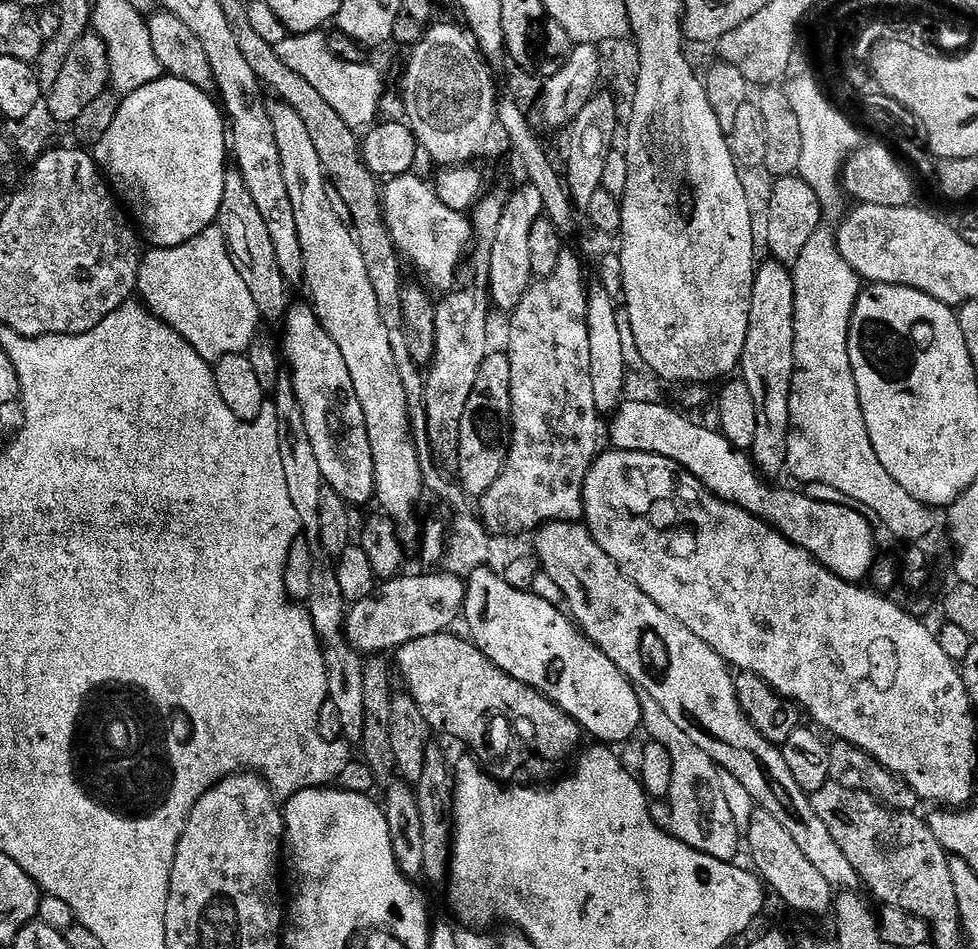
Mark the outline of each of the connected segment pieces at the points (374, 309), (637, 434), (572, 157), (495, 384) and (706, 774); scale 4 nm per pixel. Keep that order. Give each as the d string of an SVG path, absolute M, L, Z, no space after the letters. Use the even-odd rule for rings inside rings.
M283 102L269 103L268 113L270 126L274 126L274 142L278 142L278 158L282 158L290 206L294 206L298 242L302 242L303 283L308 284L312 295L310 303L326 334L330 334L338 350L342 350L358 402L362 402L362 414L366 414L366 434L370 434L370 454L374 454L375 503L380 503L379 511L396 523L400 541L405 546L415 545L422 528L419 523L416 525L412 515L420 495L426 492L424 475L416 439L412 437L406 386L402 386L402 374L394 350L390 350L390 334L386 334L386 322L382 322L378 298L374 295L374 286L370 286L366 261L362 259L356 234L330 187L328 173L322 166L322 158L318 158L306 122L302 122L298 110Z
M625 399L611 415L612 425L606 428L607 439L608 436L612 439L611 447L617 452L645 452L670 458L670 462L698 478L707 492L765 520L838 578L851 584L869 579L872 565L878 559L876 532L872 529L873 521L859 507L830 506L830 502L806 498L802 490L770 488L747 451L737 449L715 427L703 428L690 417L683 416L688 414L680 412L652 400Z
M605 90L597 91L596 95L582 106L578 118L568 125L564 140L564 156L568 165L562 168L564 183L568 186L568 197L577 209L586 210L590 206L593 195L602 188L602 173L606 167L606 158L614 150L612 139L616 136L616 100Z
M489 351L482 370L478 370L478 379L474 382L474 391L466 401L466 410L462 414L462 442L460 443L460 467L458 483L469 497L479 498L494 486L498 474L508 461L508 450L512 446L512 391L510 390L510 362L507 351Z
M643 691L640 692L640 709L643 731L652 735L649 736L651 743L661 744L670 750L670 762L674 765L674 778L666 797L673 818L672 835L710 858L735 861L736 847L742 844L742 829L734 822L730 806L722 794L721 769L717 768L706 750L698 750L698 746L690 742L690 737L666 715L666 710L662 710L662 706L658 706L658 702Z

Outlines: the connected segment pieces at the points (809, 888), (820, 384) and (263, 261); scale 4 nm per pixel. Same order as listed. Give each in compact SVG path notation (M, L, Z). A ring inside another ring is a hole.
M757 808L746 830L746 848L747 844L748 852L752 855L751 867L771 891L773 888L780 895L780 900L786 907L793 908L804 916L824 916L833 911L832 884L826 882L826 878L822 878L822 874L807 860L806 854L802 854L792 835L787 832L786 826L782 826L782 822L774 818L774 814L764 808Z
M822 226L814 234L814 238L810 238L810 242L806 242L802 254L798 254L798 262L791 265L790 271L794 282L794 362L796 363L796 369L794 370L792 393L790 394L790 426L792 429L788 435L787 471L789 473L792 471L793 478L800 480L801 485L821 484L822 486L834 486L834 490L846 494L846 498L850 498L853 505L859 506L865 513L875 517L877 521L880 519L898 539L912 540L908 542L924 542L920 540L926 539L931 534L932 527L936 524L935 518L932 517L934 515L933 509L927 504L918 502L918 498L906 494L906 490L902 490L902 486L898 486L898 482L894 482L894 478L890 478L890 474L886 474L886 466L882 466L882 462L878 462L878 454L874 454L874 446L870 446L870 434L866 434L866 418L862 418L862 406L858 402L858 386L854 382L854 370L850 366L850 354L848 353L848 327L852 321L856 300L862 291L860 275L849 266L846 258L842 258L842 254L836 248L836 233L831 227L828 229L828 226Z
M229 170L224 174L218 227L224 231L234 270L242 274L242 282L246 282L250 290L254 306L258 306L261 321L268 323L269 320L270 323L279 325L288 315L290 285L278 266L278 254L274 254L274 241L266 230L266 222L262 220L262 213L258 210L250 190L246 190L246 182L239 170Z

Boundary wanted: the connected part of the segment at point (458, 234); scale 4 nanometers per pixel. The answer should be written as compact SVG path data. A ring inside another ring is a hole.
M411 174L391 177L383 185L382 203L384 225L390 230L396 251L420 271L419 279L433 293L453 291L458 284L456 271L459 268L461 271L474 244L471 219L463 212L450 210L450 206L438 198L435 187L429 181Z

